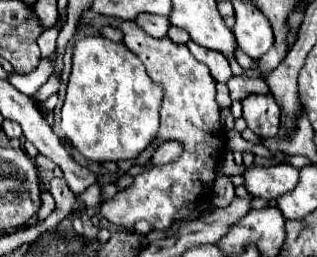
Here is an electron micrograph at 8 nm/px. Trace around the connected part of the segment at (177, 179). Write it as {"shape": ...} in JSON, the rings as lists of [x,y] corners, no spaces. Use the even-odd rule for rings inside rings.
{"shape":[[[132,20],[120,22],[120,30],[124,32],[124,44],[128,50],[142,60],[148,76],[164,88],[158,138],[162,142],[180,140],[184,144],[184,154],[172,164],[152,166],[150,170],[136,176],[130,188],[102,202],[100,214],[108,222],[124,228],[132,228],[134,222],[144,218],[152,222],[156,230],[168,230],[172,226],[174,214],[186,202],[210,194],[212,182],[216,178],[214,170],[220,162],[222,150],[226,148],[226,134],[220,128],[220,106],[216,102],[216,82],[210,76],[208,66],[198,62],[186,44],[176,44],[170,38],[156,40],[134,26]]]}

